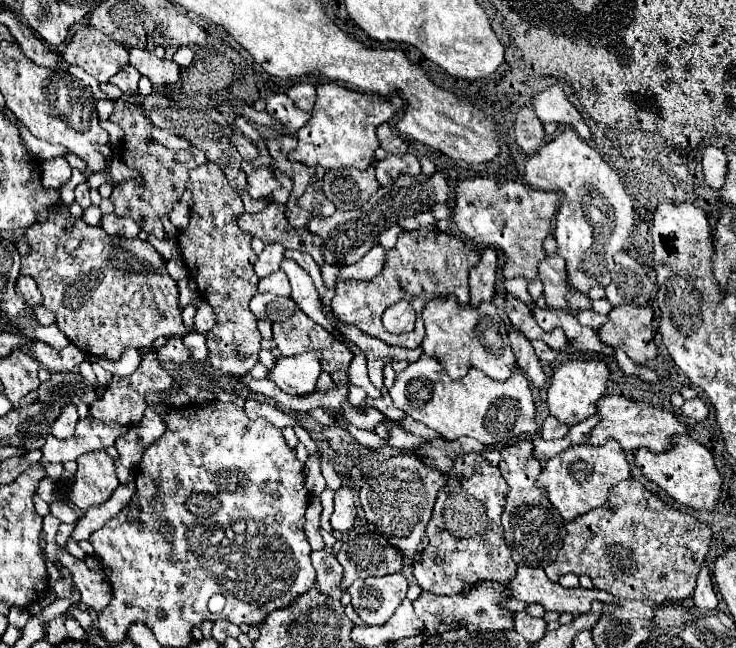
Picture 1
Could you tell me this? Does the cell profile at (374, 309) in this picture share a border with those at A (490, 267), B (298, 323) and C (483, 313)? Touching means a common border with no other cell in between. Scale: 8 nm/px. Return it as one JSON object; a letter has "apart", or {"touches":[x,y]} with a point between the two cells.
{"A":{"touches":[468,276]},"B":"apart","C":{"touches":[430,300]}}

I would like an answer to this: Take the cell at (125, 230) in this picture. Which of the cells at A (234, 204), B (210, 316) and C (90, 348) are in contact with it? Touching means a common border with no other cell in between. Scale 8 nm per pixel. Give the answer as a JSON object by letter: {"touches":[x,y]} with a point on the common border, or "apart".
{"A":"apart","B":"apart","C":{"touches":[116,235]}}

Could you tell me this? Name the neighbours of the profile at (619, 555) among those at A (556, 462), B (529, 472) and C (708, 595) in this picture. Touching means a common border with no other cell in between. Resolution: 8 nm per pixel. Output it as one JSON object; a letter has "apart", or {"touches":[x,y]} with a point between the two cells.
{"A":{"touches":[588,512]},"B":{"touches":[560,547]},"C":{"touches":[696,579]}}

